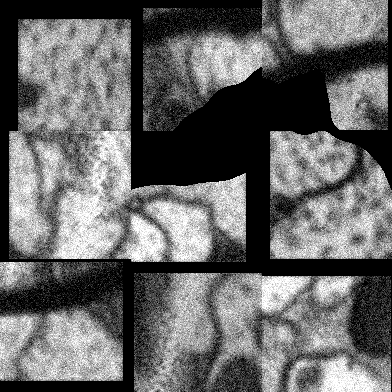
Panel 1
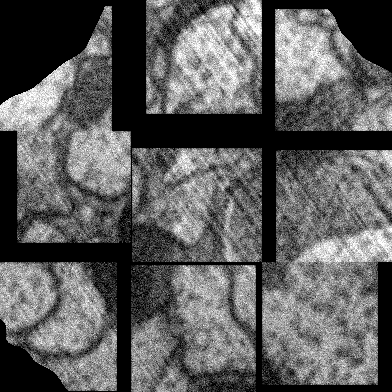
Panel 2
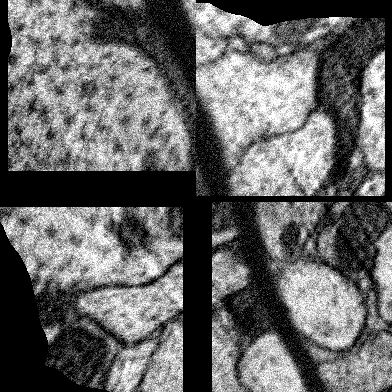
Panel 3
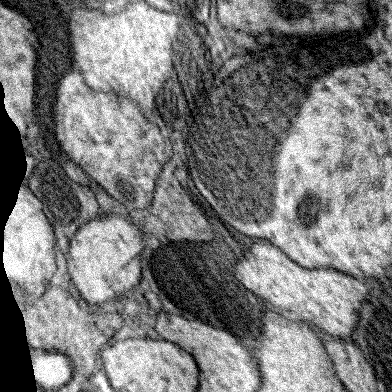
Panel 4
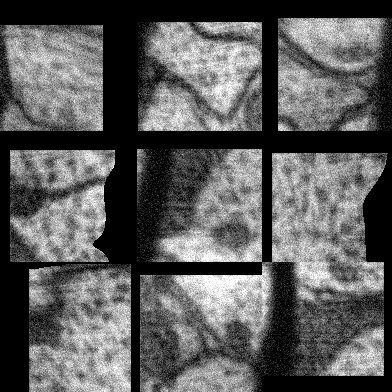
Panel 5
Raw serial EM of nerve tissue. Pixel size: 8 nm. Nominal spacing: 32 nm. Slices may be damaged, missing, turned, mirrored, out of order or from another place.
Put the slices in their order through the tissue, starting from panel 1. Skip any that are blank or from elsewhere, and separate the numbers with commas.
1, 5, 3, 2, 4

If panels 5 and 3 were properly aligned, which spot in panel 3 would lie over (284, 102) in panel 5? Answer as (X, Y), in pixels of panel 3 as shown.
(378, 378)

